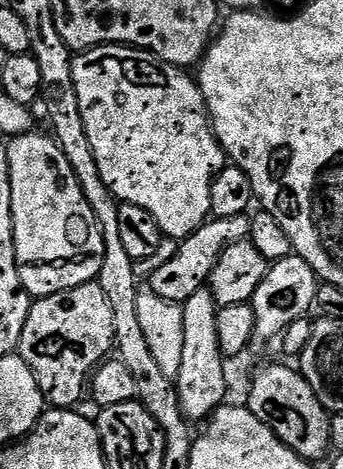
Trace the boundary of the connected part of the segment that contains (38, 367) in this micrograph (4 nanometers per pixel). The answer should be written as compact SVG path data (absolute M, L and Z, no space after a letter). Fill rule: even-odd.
M94 281L69 288L65 292L57 292L48 298L34 299L21 332L17 353L25 360L25 364L29 364L44 399L55 408L72 408L85 397L93 371L112 353L114 345L113 308L105 292L101 292L98 281Z

